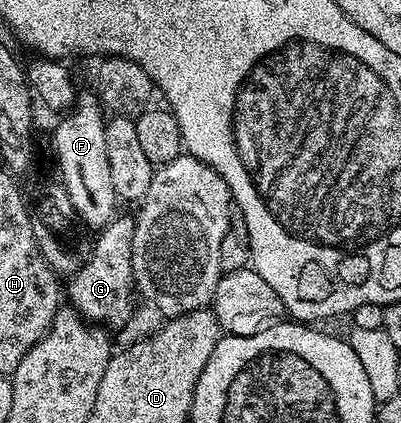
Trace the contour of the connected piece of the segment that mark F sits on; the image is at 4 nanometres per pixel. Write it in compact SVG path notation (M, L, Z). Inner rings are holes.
M93 91L86 92L83 96L81 93L75 99L74 107L59 120L62 121L54 128L54 160L58 163L59 174L62 175L60 187L68 194L79 221L87 229L107 228L119 211L120 199L113 189L111 167L108 166L105 142L108 120L104 109Z

